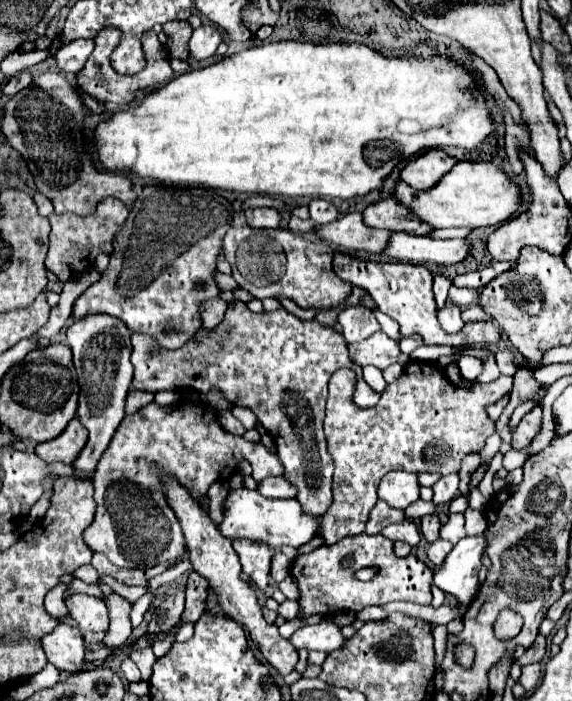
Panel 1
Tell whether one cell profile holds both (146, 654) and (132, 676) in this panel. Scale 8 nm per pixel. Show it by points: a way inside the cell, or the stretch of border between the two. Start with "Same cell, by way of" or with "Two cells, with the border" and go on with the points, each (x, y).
Two cells, with the border (129, 658), (132, 659), (133, 663), (135, 663), (135, 665), (137, 665), (137, 667), (139, 668), (139, 671), (142, 675), (142, 680)

